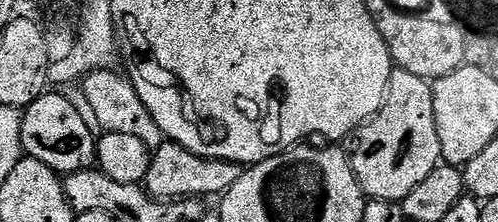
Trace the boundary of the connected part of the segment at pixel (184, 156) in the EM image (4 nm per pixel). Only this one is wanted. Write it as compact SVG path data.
M164 140L159 149L151 154L149 171L145 188L150 197L159 201L182 201L184 199L208 199L207 197L218 198L226 193L237 179L241 179L244 166L234 165L231 161L222 161L212 157L193 155L185 147L181 147L175 141Z

